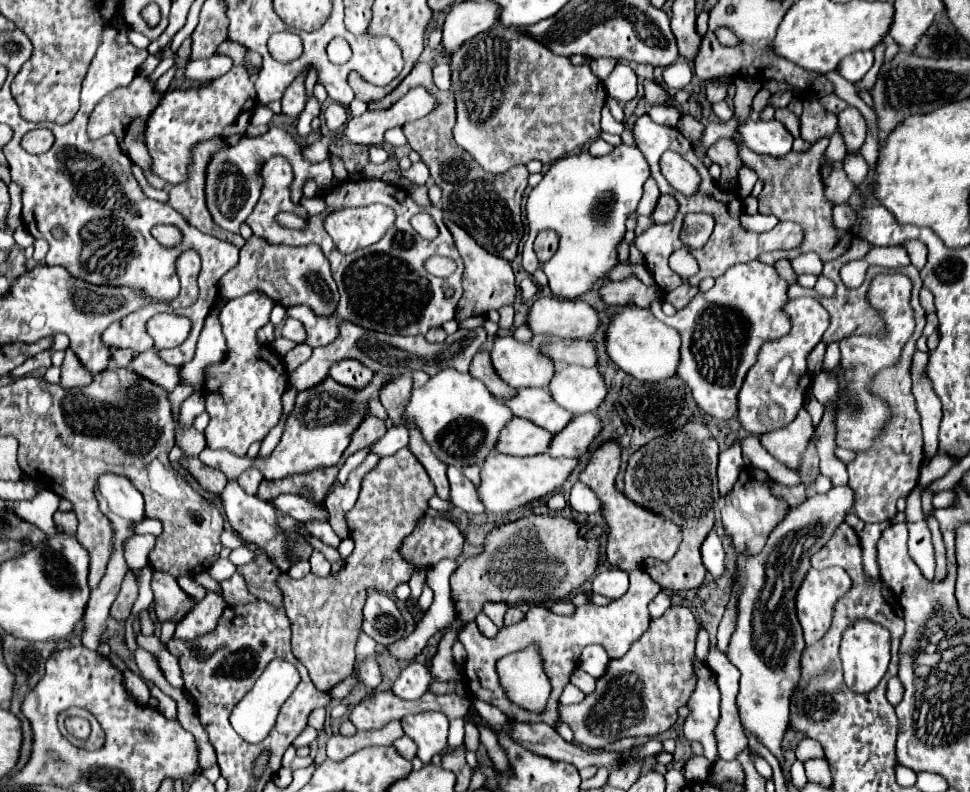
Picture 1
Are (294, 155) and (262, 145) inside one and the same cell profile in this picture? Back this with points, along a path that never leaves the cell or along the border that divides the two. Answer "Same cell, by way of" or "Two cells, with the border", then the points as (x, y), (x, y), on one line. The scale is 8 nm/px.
Same cell, by way of (278, 150)

